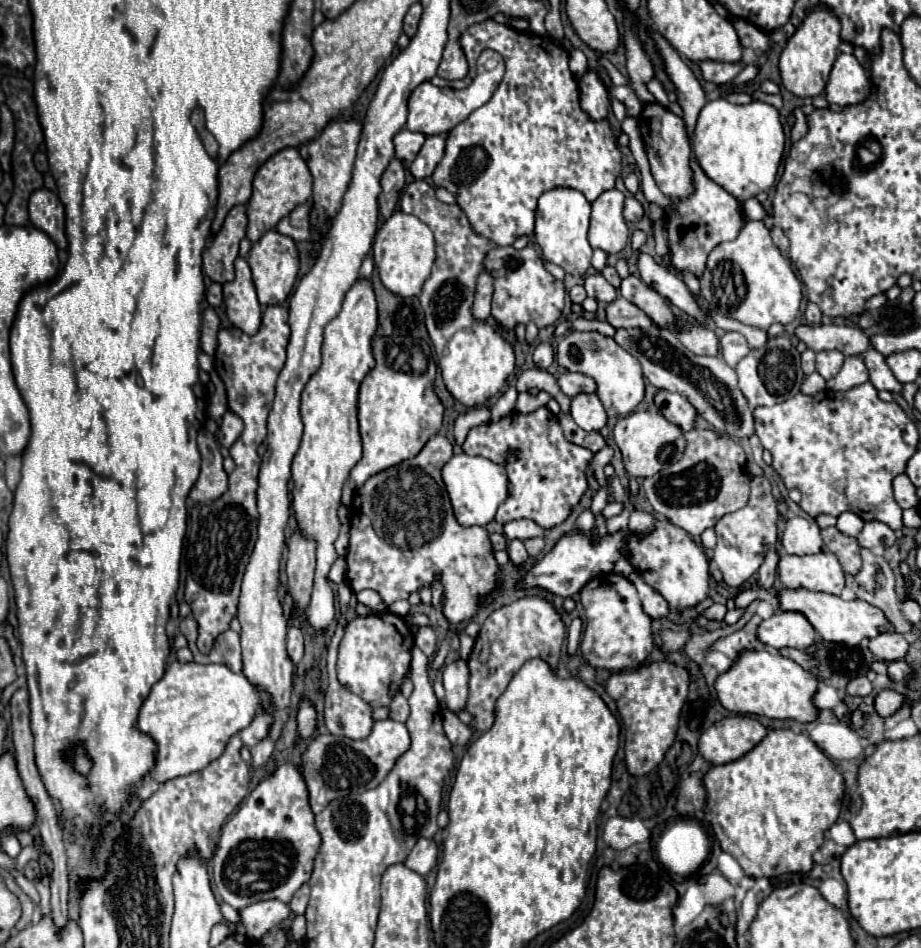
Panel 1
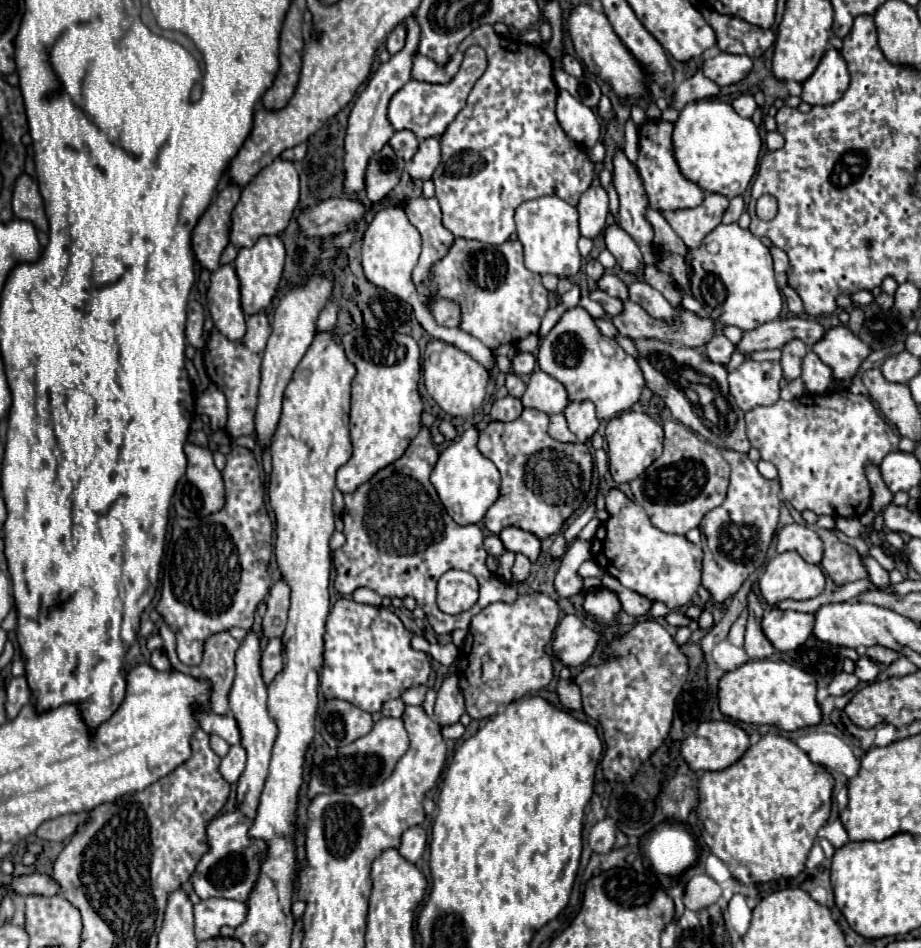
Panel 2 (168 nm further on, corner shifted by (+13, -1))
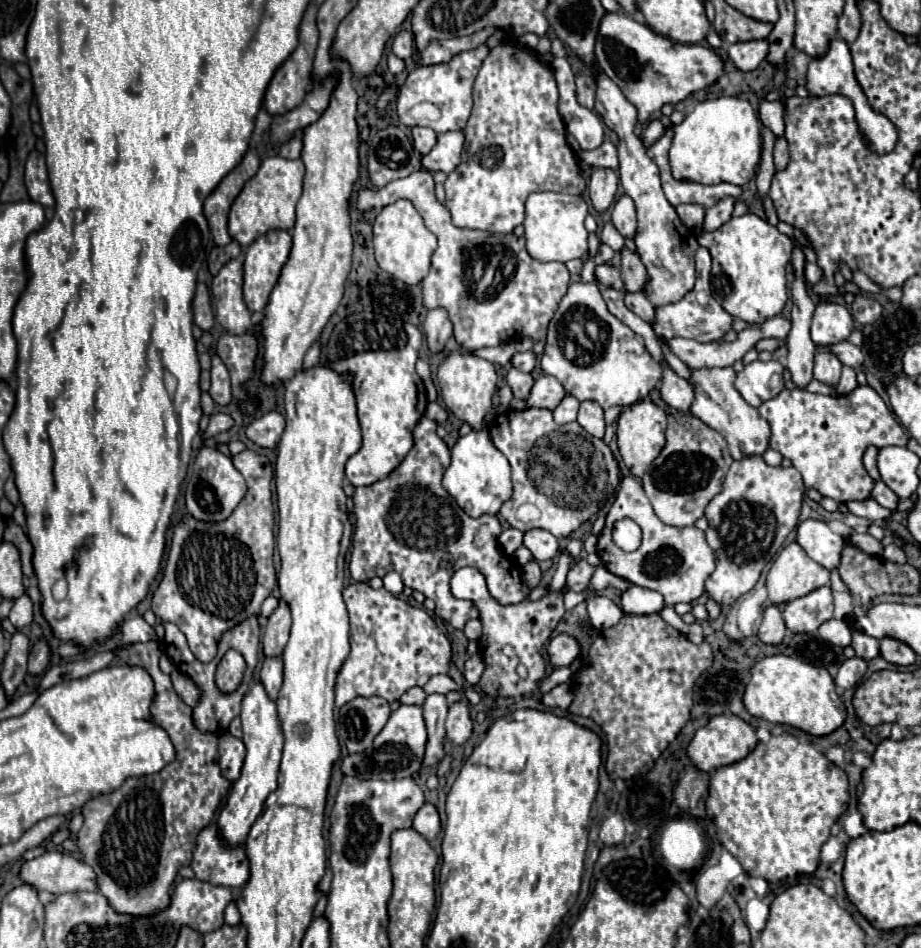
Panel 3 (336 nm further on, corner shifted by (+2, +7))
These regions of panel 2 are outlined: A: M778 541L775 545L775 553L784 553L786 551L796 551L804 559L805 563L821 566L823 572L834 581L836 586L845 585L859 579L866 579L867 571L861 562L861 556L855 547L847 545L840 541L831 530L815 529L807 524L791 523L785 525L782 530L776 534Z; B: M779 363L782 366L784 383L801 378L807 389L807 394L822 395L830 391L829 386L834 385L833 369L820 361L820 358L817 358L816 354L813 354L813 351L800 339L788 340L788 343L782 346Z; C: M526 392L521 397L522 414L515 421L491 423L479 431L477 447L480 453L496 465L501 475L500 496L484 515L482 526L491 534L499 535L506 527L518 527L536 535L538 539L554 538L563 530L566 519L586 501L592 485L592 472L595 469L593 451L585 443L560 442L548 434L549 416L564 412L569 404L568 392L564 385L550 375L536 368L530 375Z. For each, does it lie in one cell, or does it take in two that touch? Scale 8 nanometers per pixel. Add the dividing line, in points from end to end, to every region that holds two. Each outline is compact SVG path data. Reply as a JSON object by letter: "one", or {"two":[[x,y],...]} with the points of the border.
{"A":{"two":[[816,529],[822,542],[820,565]]},"B":{"two":[[810,349],[803,357],[801,363],[801,377]]},"C":{"two":[[523,408],[536,408],[542,410],[548,416]]}}

